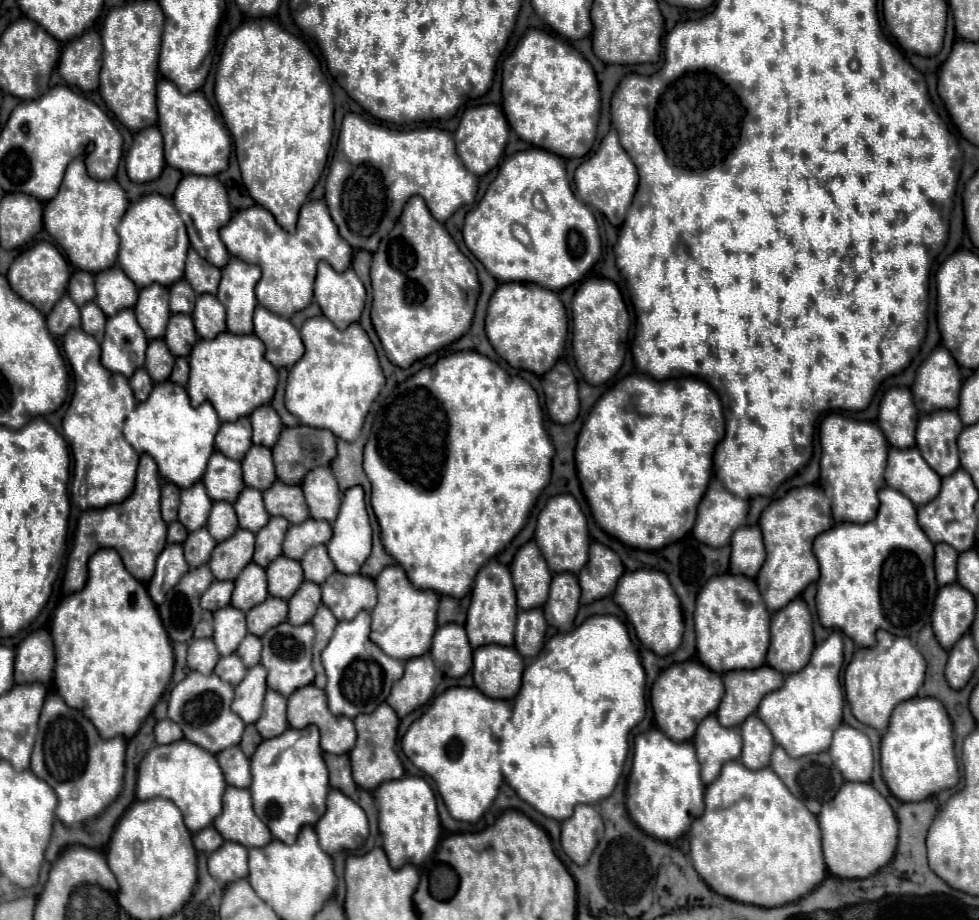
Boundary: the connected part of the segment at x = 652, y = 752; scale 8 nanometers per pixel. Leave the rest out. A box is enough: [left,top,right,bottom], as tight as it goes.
[625,728,704,842]

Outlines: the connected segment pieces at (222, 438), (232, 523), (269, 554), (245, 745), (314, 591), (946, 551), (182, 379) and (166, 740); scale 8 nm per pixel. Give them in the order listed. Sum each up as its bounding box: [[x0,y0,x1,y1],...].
[[216,418,252,460],[206,502,238,542],[254,518,290,568],[240,724,262,758],[288,582,320,624],[934,544,958,586],[170,358,188,386],[154,720,182,744]]

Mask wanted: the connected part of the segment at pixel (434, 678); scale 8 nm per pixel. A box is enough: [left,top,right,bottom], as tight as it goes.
[386,654,441,718]

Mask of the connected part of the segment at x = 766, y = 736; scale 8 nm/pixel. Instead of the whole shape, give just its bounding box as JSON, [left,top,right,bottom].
[740,716,774,770]

